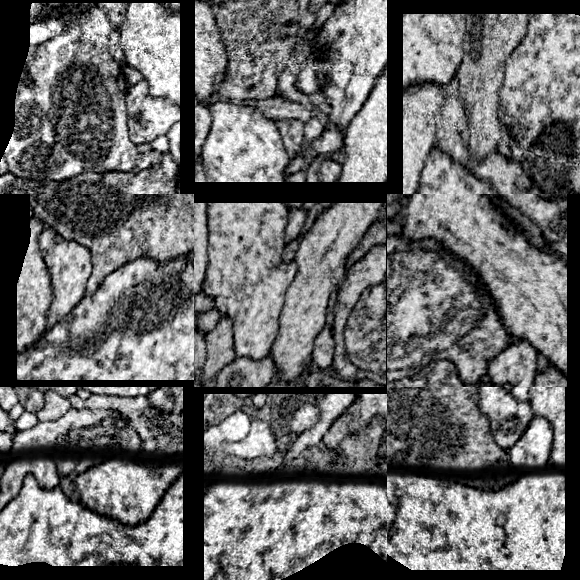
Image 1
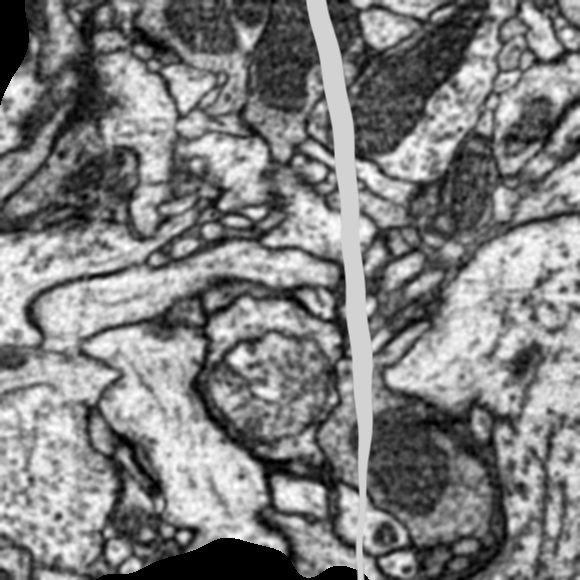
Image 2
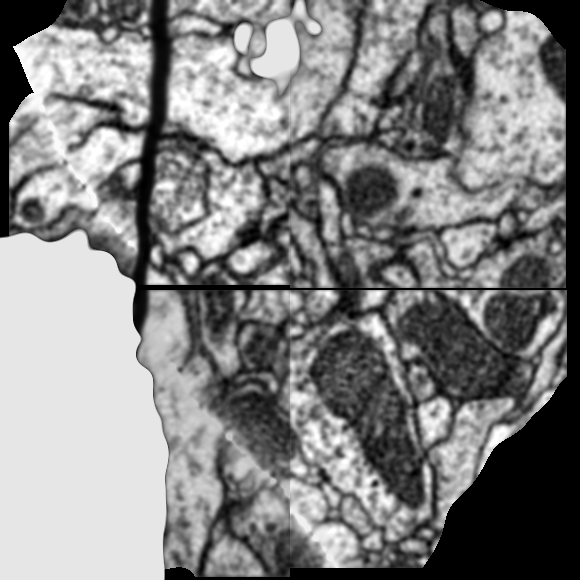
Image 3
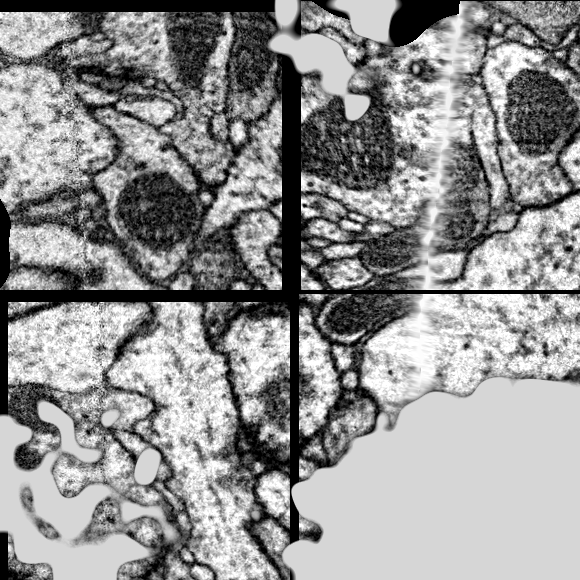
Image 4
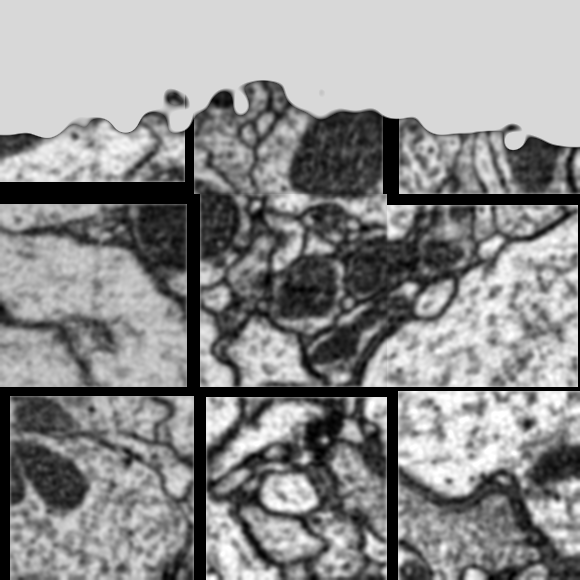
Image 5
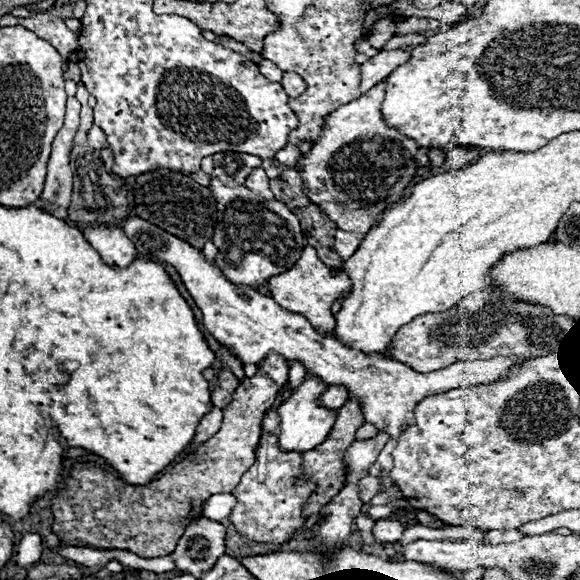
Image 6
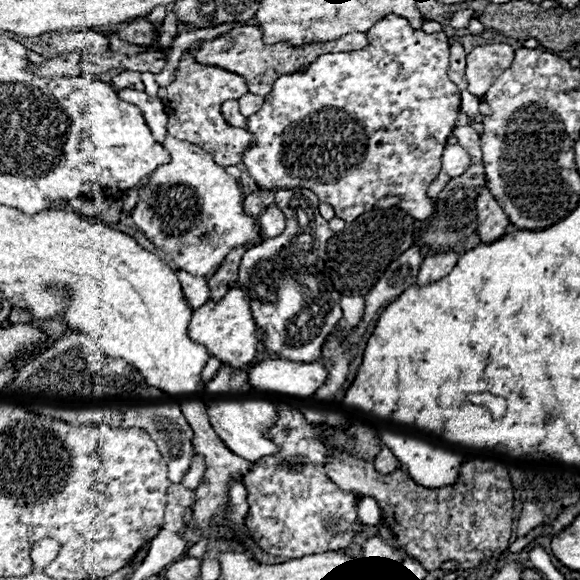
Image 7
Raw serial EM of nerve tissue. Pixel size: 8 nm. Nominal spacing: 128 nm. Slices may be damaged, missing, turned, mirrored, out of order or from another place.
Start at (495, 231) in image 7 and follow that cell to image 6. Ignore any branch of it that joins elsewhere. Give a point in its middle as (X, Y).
(57, 191)

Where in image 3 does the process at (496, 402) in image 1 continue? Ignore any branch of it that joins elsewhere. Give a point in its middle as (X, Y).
(43, 196)

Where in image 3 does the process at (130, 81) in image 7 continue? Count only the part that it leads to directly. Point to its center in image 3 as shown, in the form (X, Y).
(532, 196)

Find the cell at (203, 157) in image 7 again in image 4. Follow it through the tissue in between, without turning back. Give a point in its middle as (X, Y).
(151, 196)

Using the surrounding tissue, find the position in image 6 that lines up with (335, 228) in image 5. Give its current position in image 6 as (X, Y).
(227, 171)

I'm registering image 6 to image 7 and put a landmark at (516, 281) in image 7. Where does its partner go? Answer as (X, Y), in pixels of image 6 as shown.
(22, 260)

